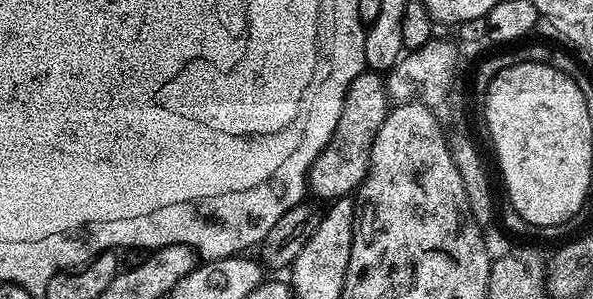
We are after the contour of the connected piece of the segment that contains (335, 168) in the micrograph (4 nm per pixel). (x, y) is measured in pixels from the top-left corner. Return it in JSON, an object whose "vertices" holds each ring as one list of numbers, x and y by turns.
{"vertices":[[368,69,361,72,347,89,347,97,343,105,343,113,339,113,339,125,335,125,335,133,331,133,331,141,319,153,319,157,311,165,307,176,307,187,318,195,318,200,332,201,352,196,361,186,361,182,369,172,371,145,375,145,375,133,379,133,379,125,389,115,391,96,386,80,376,71]]}

